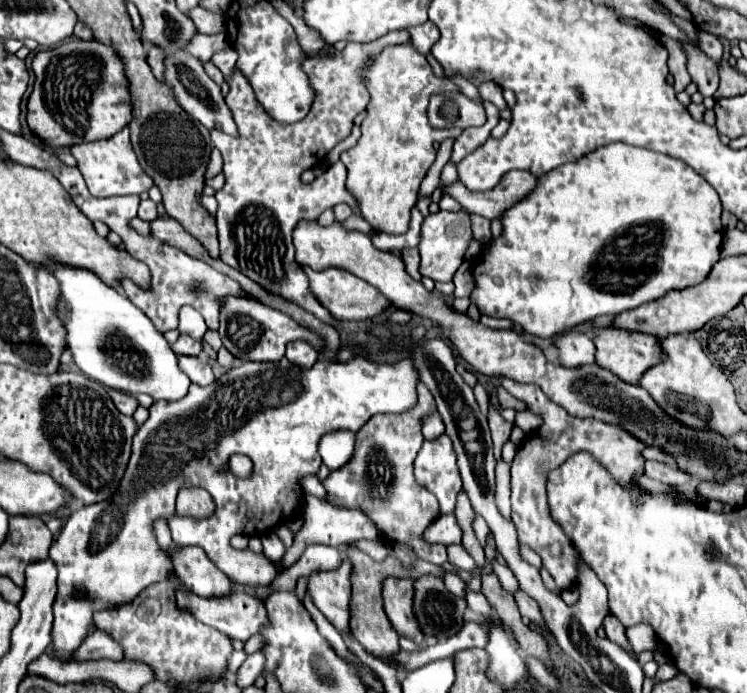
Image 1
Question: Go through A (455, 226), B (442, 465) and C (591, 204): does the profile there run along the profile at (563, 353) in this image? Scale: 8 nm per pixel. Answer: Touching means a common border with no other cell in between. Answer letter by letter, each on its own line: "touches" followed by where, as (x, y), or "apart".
A: apart
B: apart
C: touches (568, 330)

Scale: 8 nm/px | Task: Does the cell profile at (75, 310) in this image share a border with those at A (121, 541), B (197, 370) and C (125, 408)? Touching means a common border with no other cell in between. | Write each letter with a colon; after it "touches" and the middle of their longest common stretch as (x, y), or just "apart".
A: touches (175, 399)
B: touches (182, 370)
C: touches (125, 393)

